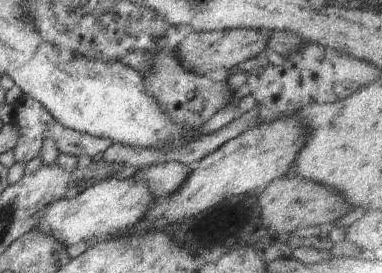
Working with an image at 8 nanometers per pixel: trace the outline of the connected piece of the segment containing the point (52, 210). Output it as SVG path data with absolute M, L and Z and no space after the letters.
M133 177L102 180L68 198L46 205L42 211L38 211L38 223L34 229L44 235L53 235L58 243L66 247L84 243L92 237L97 241L100 237L125 231L141 222L154 200L146 183L136 181Z

